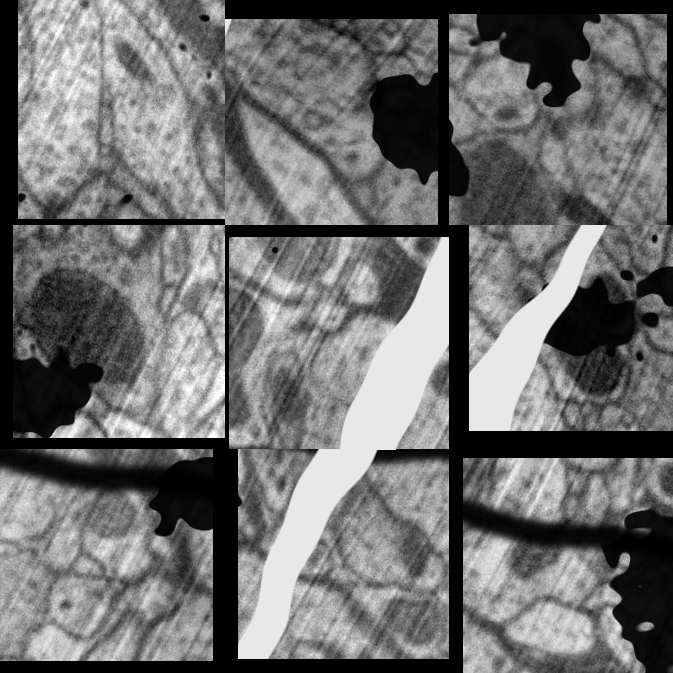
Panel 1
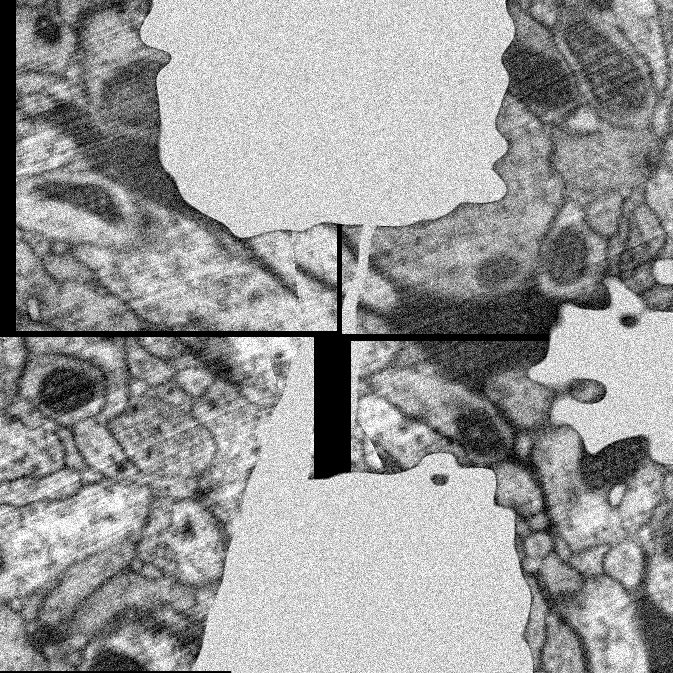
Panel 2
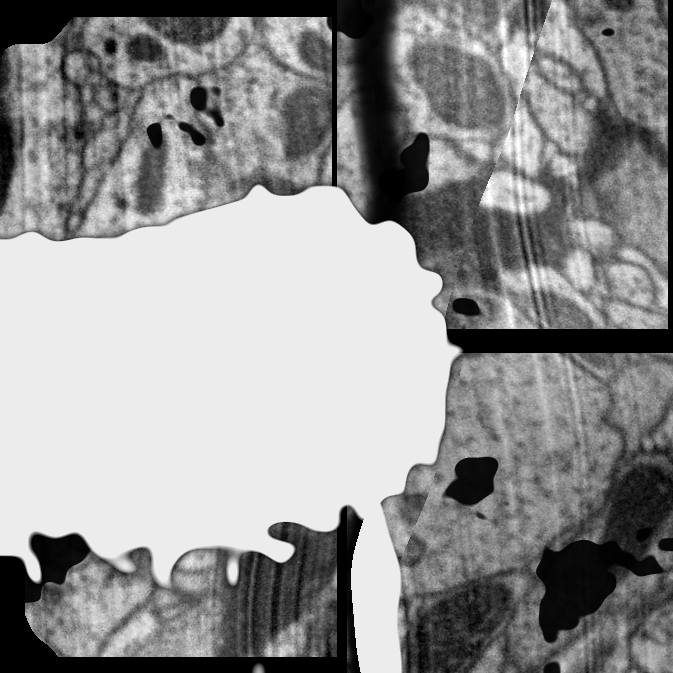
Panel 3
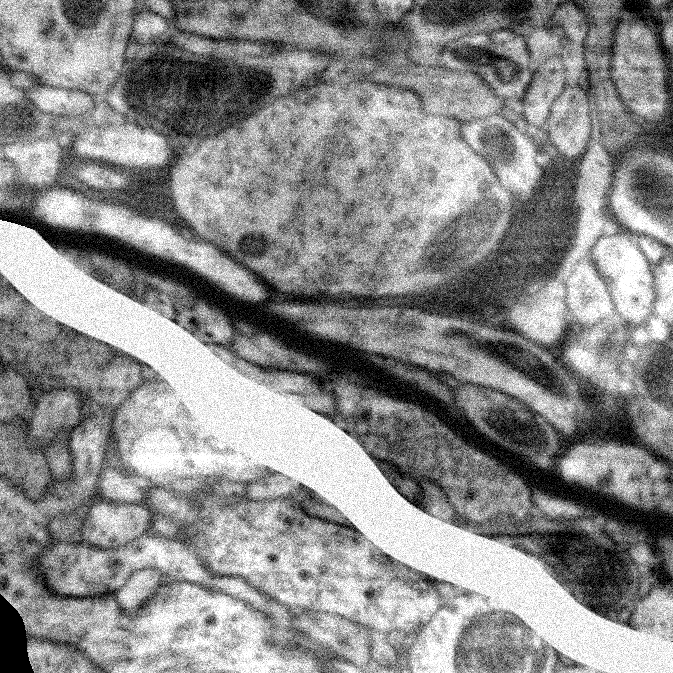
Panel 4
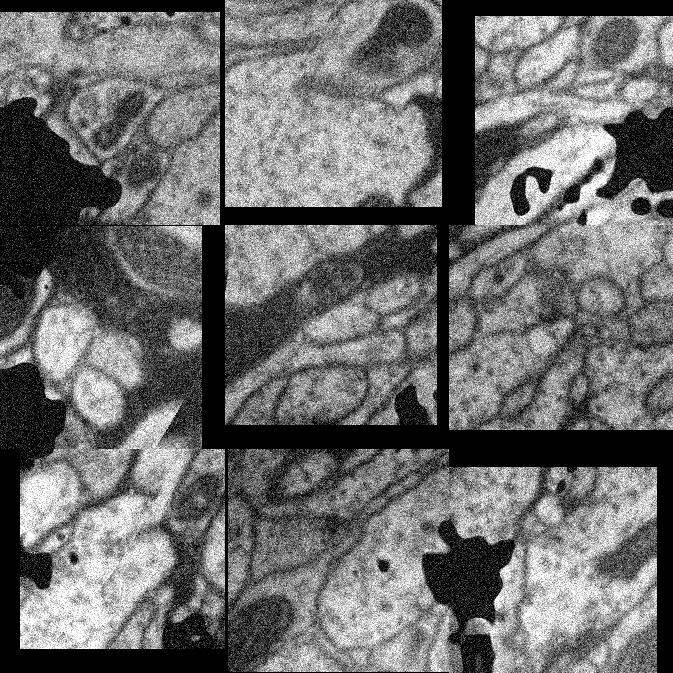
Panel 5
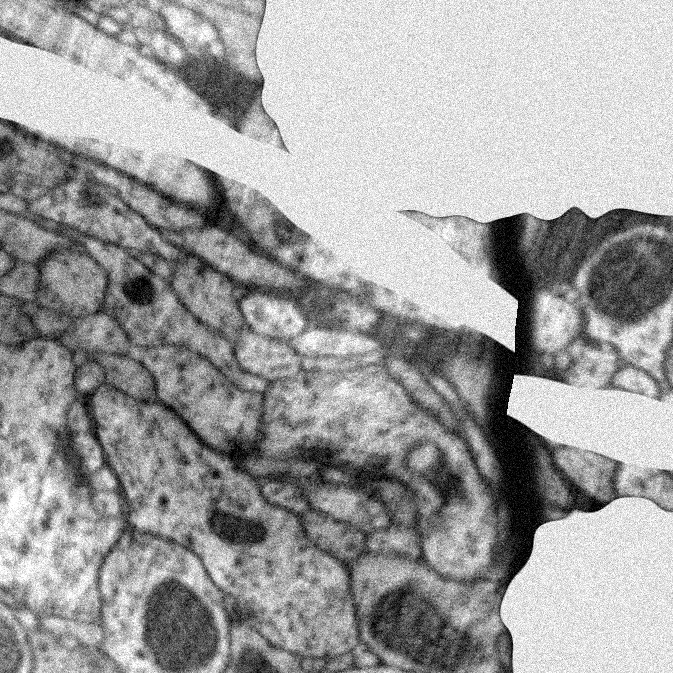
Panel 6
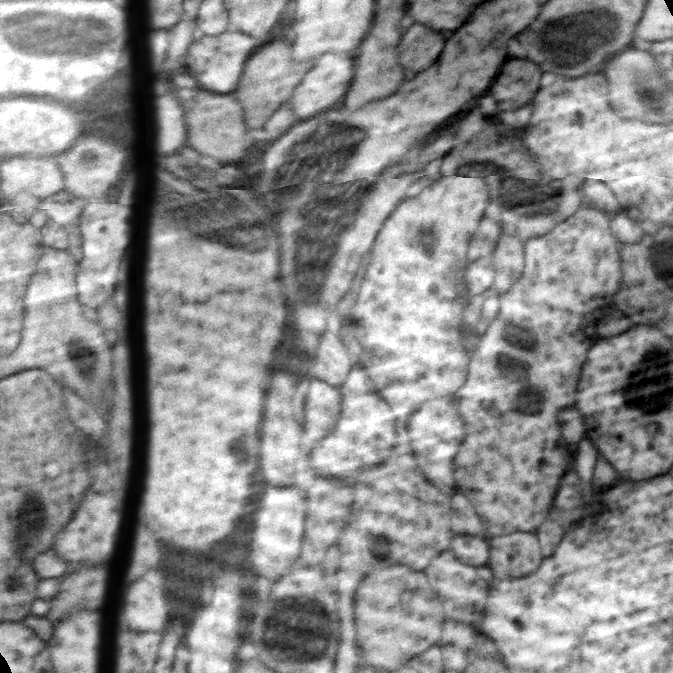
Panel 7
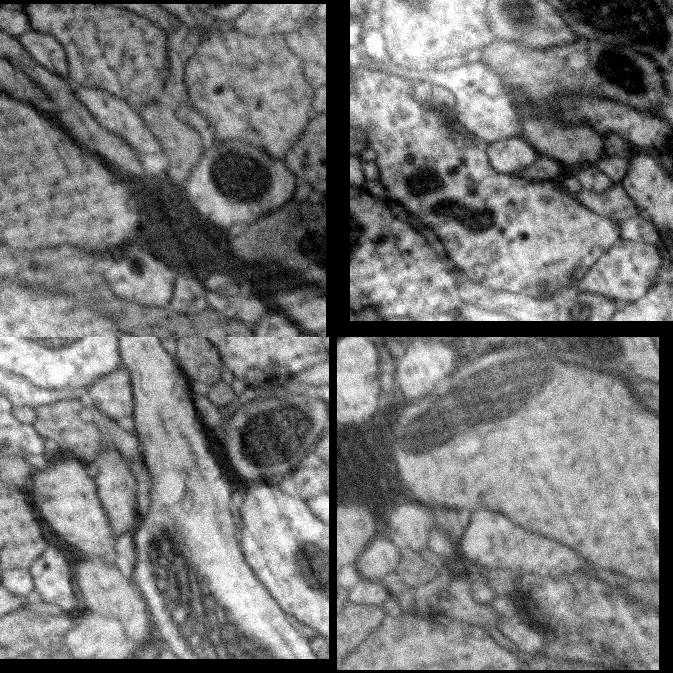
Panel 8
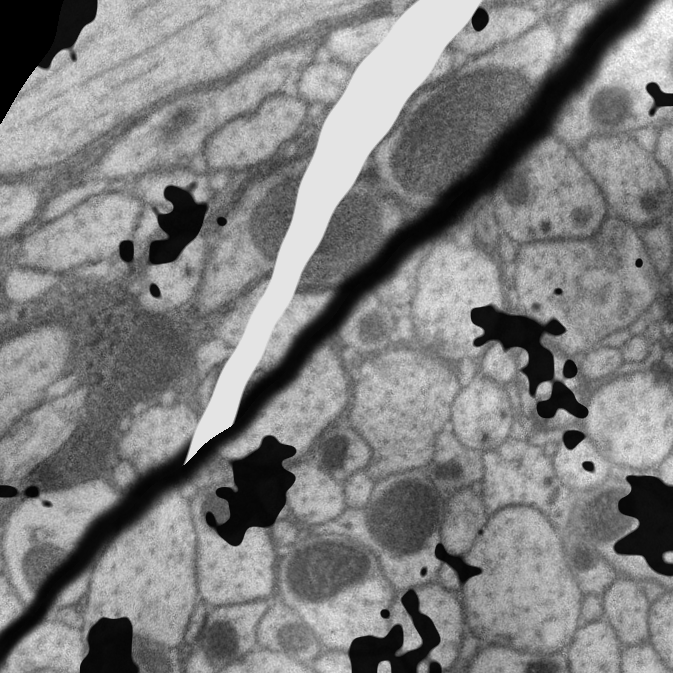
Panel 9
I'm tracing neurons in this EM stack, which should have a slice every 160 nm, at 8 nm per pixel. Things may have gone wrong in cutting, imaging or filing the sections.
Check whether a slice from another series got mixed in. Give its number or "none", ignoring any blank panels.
9

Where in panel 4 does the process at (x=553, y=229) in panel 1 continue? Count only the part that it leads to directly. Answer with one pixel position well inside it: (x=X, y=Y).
(x=57, y=409)

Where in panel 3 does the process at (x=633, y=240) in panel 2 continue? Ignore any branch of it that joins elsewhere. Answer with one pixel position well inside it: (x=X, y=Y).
(x=628, y=282)

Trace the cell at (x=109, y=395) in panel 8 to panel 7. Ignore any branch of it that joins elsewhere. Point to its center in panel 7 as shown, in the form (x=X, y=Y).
(x=417, y=49)

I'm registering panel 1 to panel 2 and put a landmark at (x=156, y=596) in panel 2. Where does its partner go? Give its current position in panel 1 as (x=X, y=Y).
(x=143, y=167)

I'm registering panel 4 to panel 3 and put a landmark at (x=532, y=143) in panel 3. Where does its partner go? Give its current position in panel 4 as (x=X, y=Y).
(x=645, y=270)

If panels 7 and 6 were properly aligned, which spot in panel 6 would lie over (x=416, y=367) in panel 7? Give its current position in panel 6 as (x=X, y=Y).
(x=282, y=410)

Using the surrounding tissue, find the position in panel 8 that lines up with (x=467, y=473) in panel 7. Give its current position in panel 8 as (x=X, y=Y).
(x=525, y=272)

